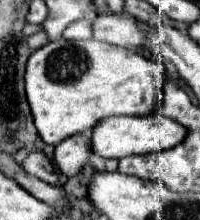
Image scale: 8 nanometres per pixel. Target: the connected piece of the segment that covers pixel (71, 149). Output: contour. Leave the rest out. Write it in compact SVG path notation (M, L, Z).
M75 134L55 146L53 160L59 166L59 170L67 178L71 178L71 176L77 176L85 168L91 152L93 152L91 138L87 134Z

